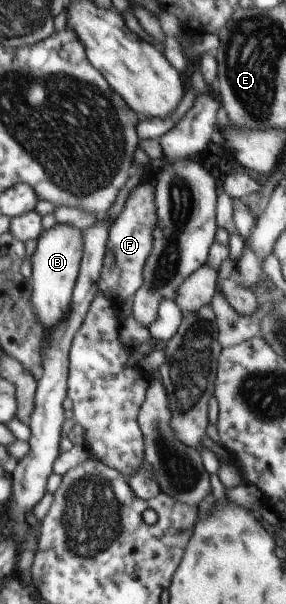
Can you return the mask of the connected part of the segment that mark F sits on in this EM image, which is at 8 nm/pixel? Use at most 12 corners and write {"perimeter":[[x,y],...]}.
{"perimeter":[[139,183],[109,232],[98,290],[124,303],[144,285],[159,225]]}

